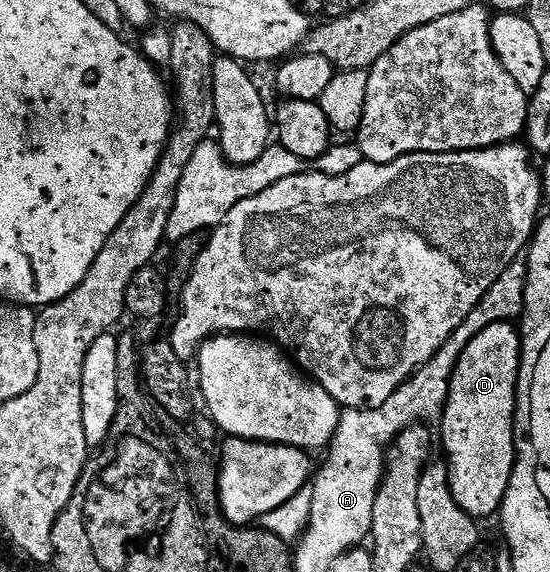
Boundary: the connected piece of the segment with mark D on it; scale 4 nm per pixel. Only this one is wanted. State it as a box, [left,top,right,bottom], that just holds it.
[440,322,522,520]

